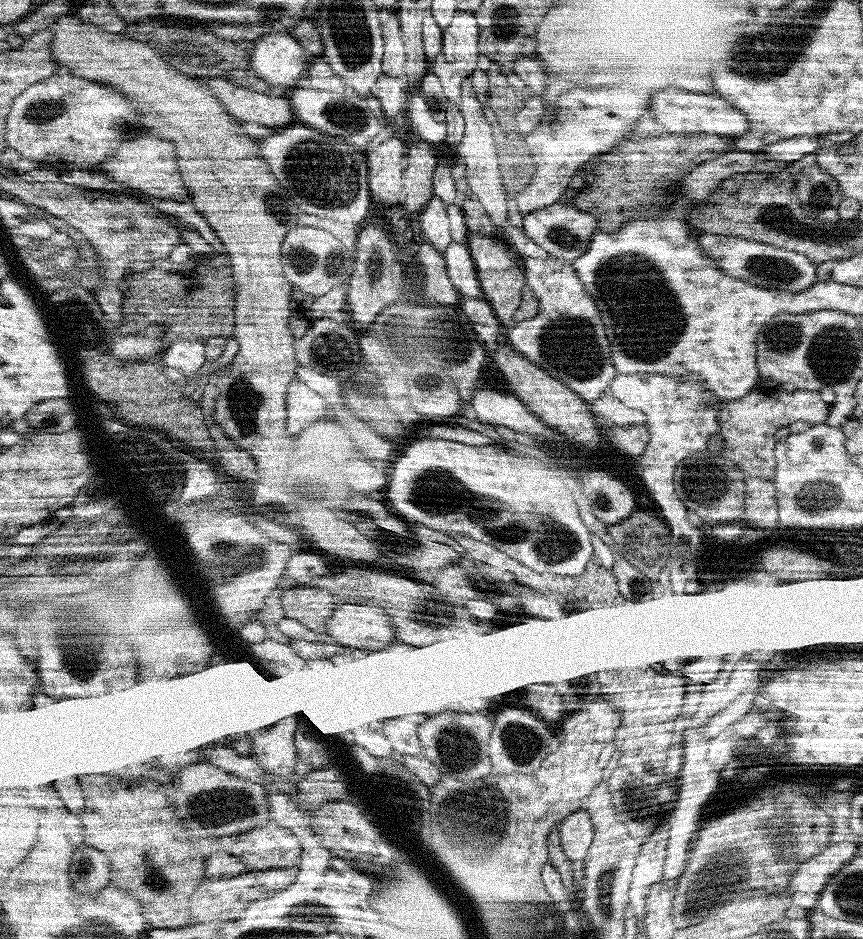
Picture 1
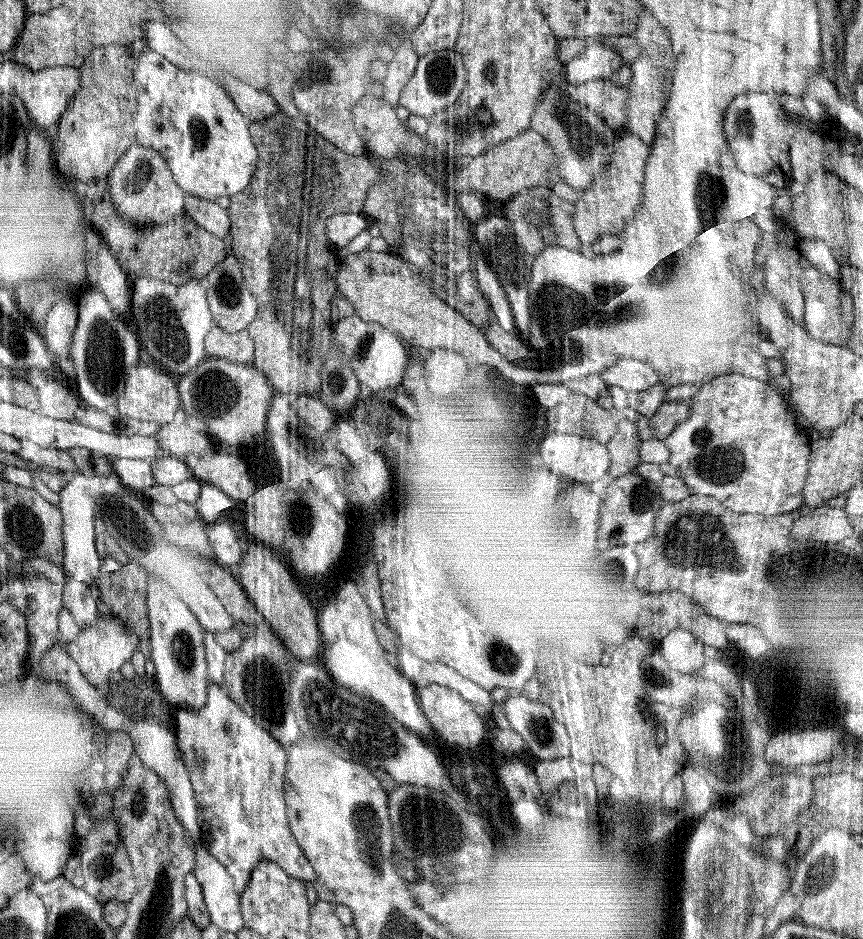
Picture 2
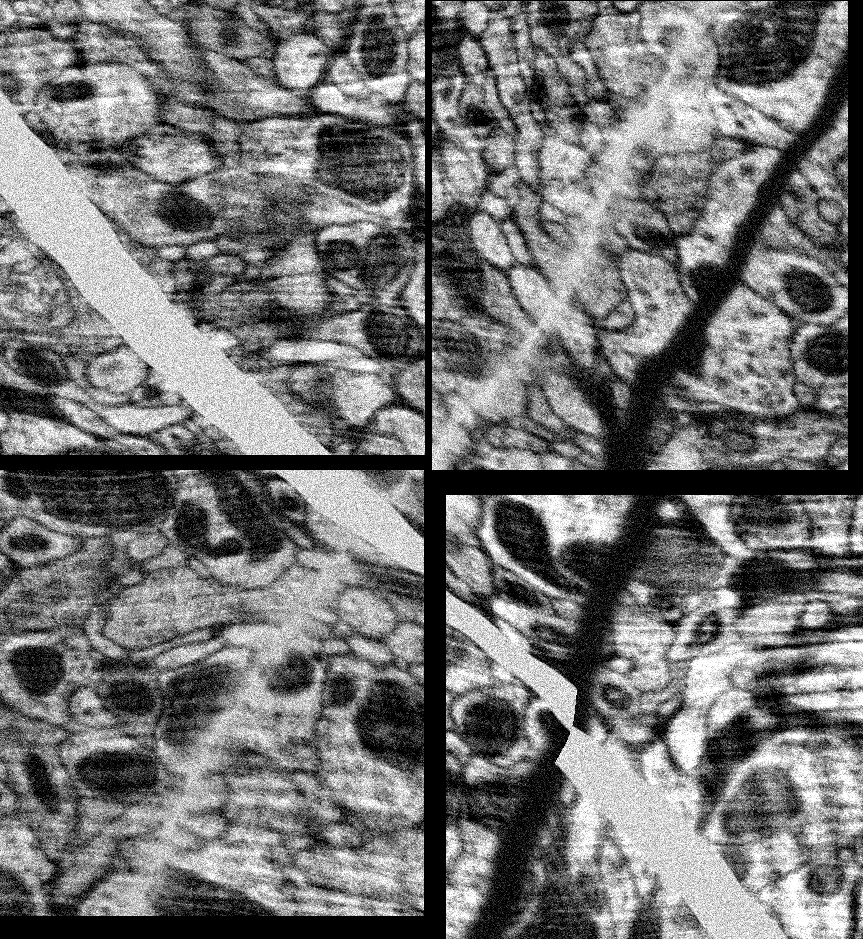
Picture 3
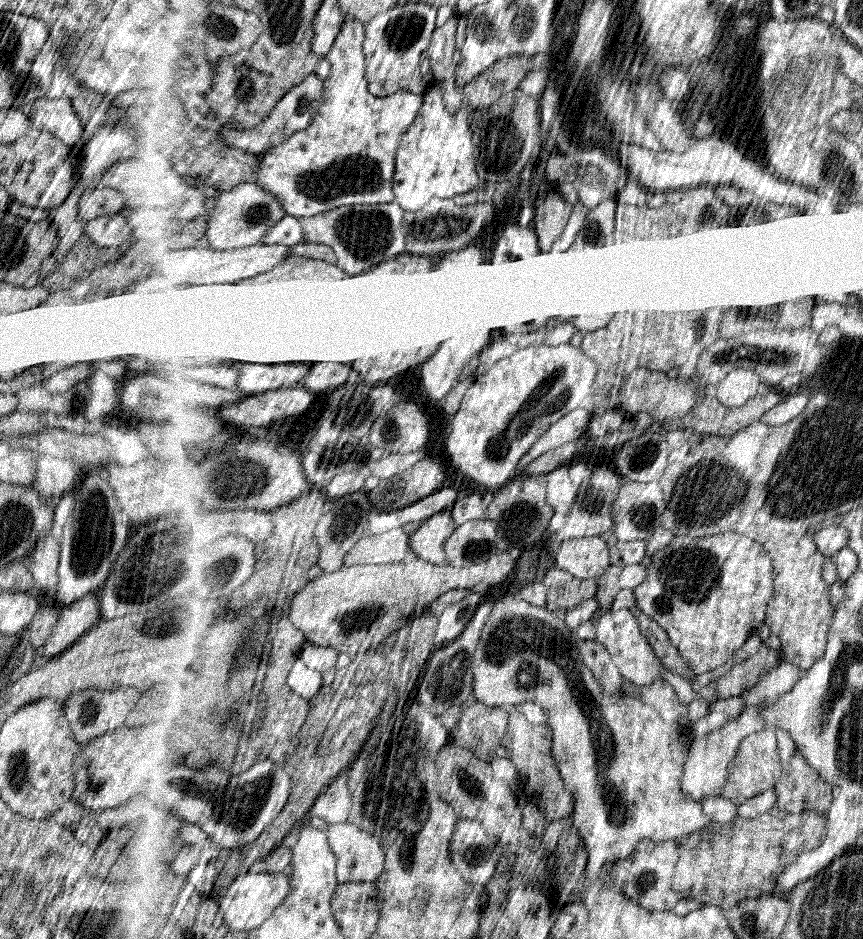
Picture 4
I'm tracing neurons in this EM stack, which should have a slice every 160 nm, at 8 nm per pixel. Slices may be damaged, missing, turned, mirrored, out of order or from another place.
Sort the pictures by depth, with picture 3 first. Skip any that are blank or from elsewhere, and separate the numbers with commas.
3, 1, 4, 2

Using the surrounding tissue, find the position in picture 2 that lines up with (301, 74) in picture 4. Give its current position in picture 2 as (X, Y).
(187, 861)

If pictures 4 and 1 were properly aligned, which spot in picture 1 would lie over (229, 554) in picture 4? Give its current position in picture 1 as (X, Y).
(315, 252)

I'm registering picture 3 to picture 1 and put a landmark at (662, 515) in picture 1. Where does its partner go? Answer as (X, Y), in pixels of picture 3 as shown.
(701, 535)

